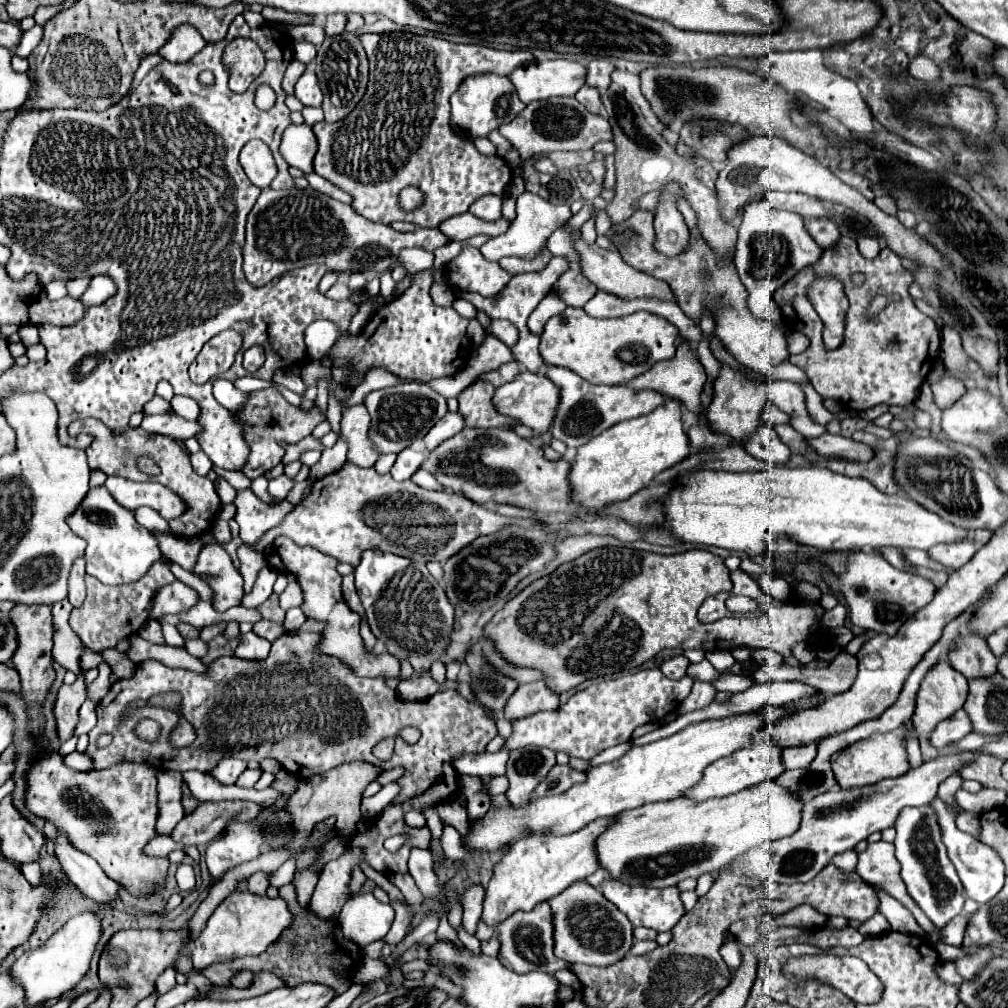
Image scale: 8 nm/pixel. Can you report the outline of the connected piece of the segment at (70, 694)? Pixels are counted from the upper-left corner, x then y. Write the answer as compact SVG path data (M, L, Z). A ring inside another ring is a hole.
M84 672L76 678L74 684L70 686L62 686L58 690L58 700L56 700L56 722L58 722L58 734L62 738L62 742L66 742L78 724L78 710L86 700L86 680L84 680Z

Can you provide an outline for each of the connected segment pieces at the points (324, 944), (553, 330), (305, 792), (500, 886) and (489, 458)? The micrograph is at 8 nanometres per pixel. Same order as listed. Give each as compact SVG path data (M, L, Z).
M284 884L278 888L278 896L288 904L290 912L294 914L294 922L290 928L286 928L280 938L268 946L268 950L260 956L248 956L248 958L238 958L232 962L224 962L224 964L212 964L208 966L208 970L202 970L204 976L208 976L216 986L230 986L230 978L232 978L232 970L252 970L254 974L258 974L260 970L264 972L272 972L278 978L284 980L284 984L288 986L298 986L302 982L316 982L316 984L326 984L330 988L334 988L336 996L344 994L352 980L350 974L352 970L360 964L360 962L336 962L336 950L342 952L344 950L344 934L338 926L336 920L324 920L320 916L316 916L310 908L300 908L298 900L296 900L296 886Z
M566 308L562 314L552 316L546 322L544 334L540 336L540 354L544 362L568 368L578 376L582 376L584 380L588 380L590 384L622 384L650 370L652 364L672 358L676 352L676 338L678 338L676 326L672 326L670 322L652 312L642 310L620 318L592 318L584 314L584 310L580 308Z
M358 760L358 762L346 762L334 770L328 770L324 774L306 778L298 782L298 790L292 794L290 802L286 804L288 812L292 814L292 822L296 822L296 838L292 838L294 842L298 840L306 840L312 832L312 828L334 816L338 818L338 828L344 832L344 836L352 836L356 832L356 822L360 820L360 802L362 802L362 794L366 790L368 784L374 782L374 778L378 778L382 774L380 766Z
M602 818L568 836L548 834L548 838L524 838L524 842L516 842L516 846L512 846L512 850L504 854L504 858L494 866L494 876L484 898L482 922L496 928L514 912L530 912L540 902L564 892L572 882L590 876L600 866L596 862L594 840L602 834L602 830L606 830L610 822L612 818Z
M464 428L460 434L430 450L422 468L446 490L464 494L474 502L510 504L532 512L576 510L568 500L568 462L546 460L542 448L532 446L512 430Z

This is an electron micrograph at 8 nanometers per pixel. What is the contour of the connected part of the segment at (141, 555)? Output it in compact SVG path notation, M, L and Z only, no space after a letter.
M104 486L90 488L80 506L68 516L68 526L88 542L86 572L104 584L126 584L144 576L144 572L162 558L156 540L142 528L130 510L124 510Z

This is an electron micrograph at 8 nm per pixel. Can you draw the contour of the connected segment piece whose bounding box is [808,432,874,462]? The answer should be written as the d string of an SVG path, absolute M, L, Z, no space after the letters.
M822 434L818 438L808 440L816 452L824 454L824 456L842 456L848 460L856 460L856 462L868 462L874 456L874 450L868 448L866 444L860 444L852 438L844 438L844 436L836 436L836 434Z

